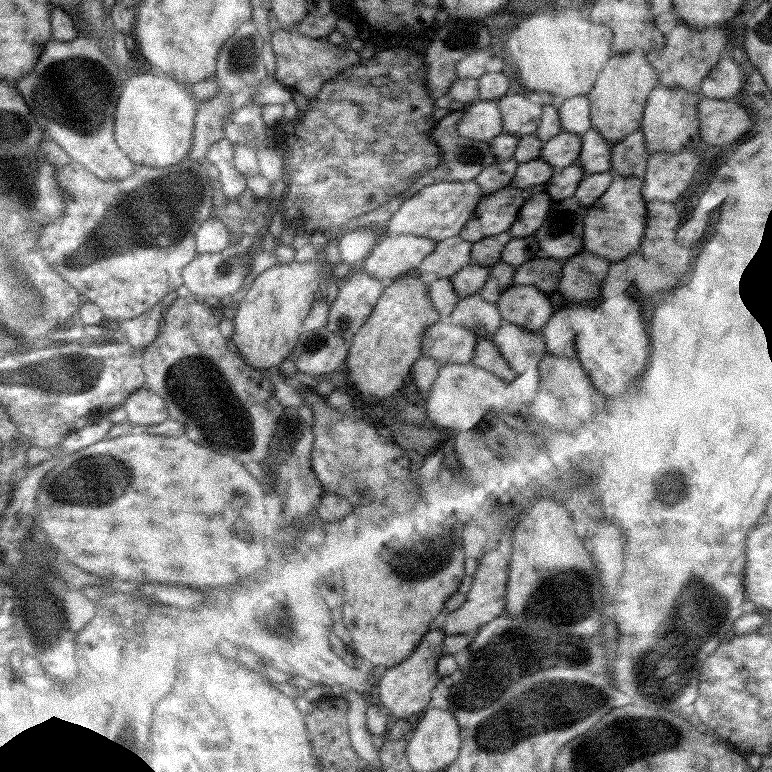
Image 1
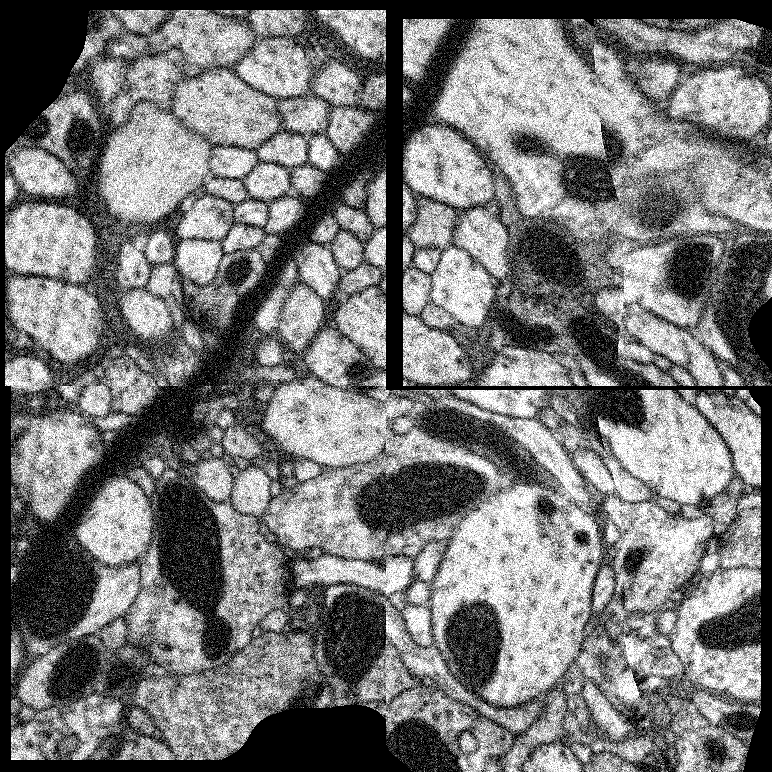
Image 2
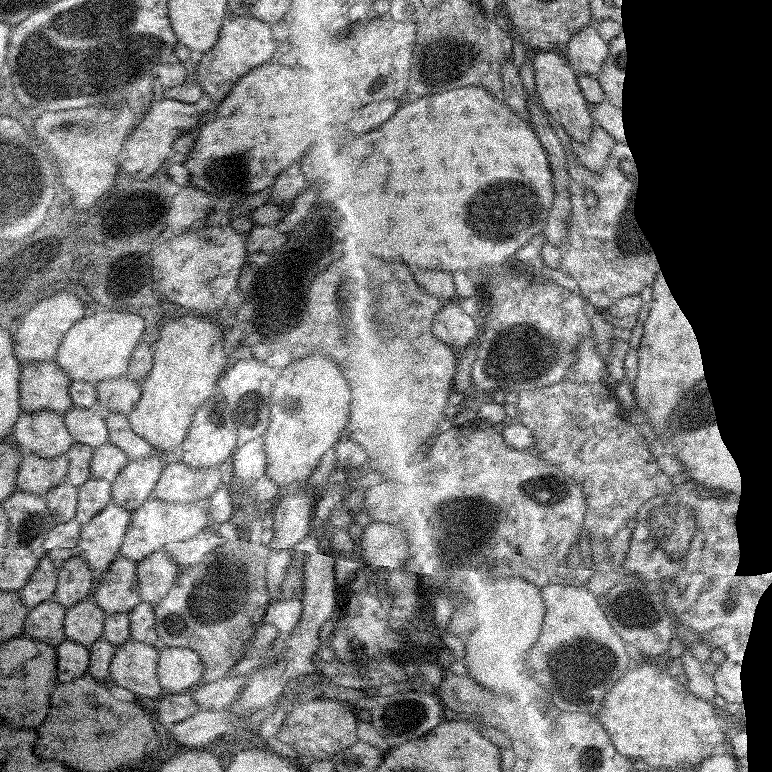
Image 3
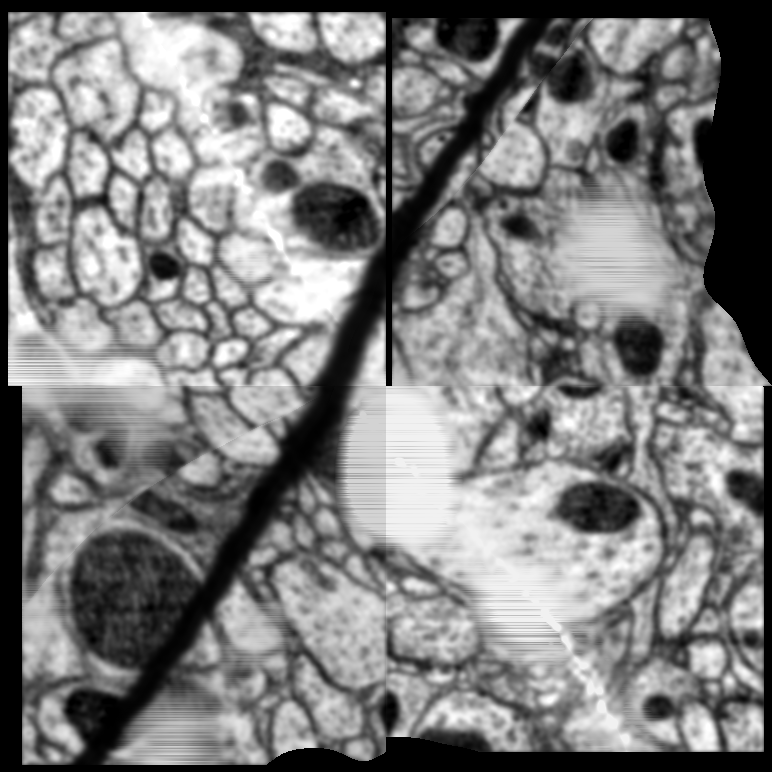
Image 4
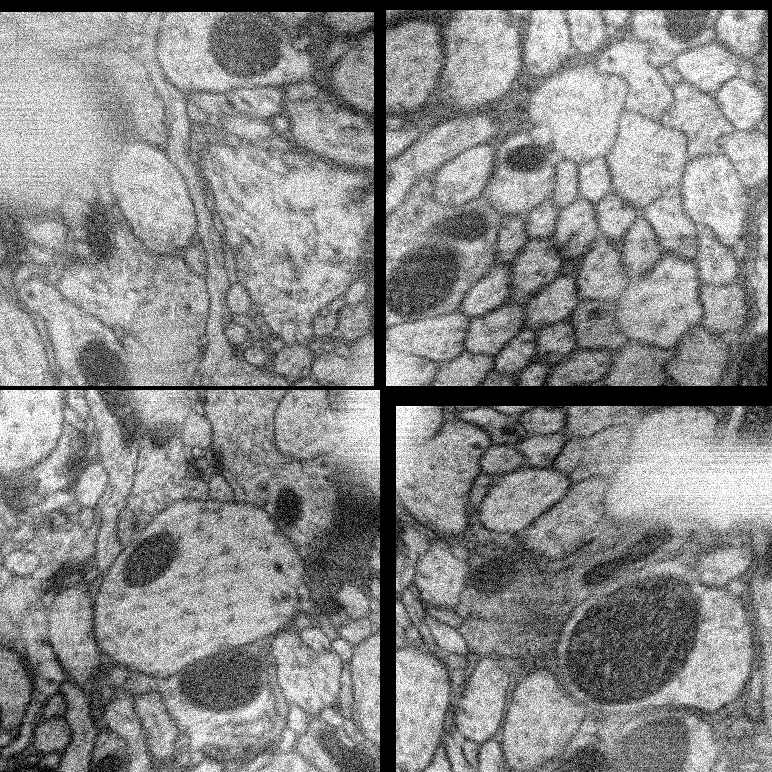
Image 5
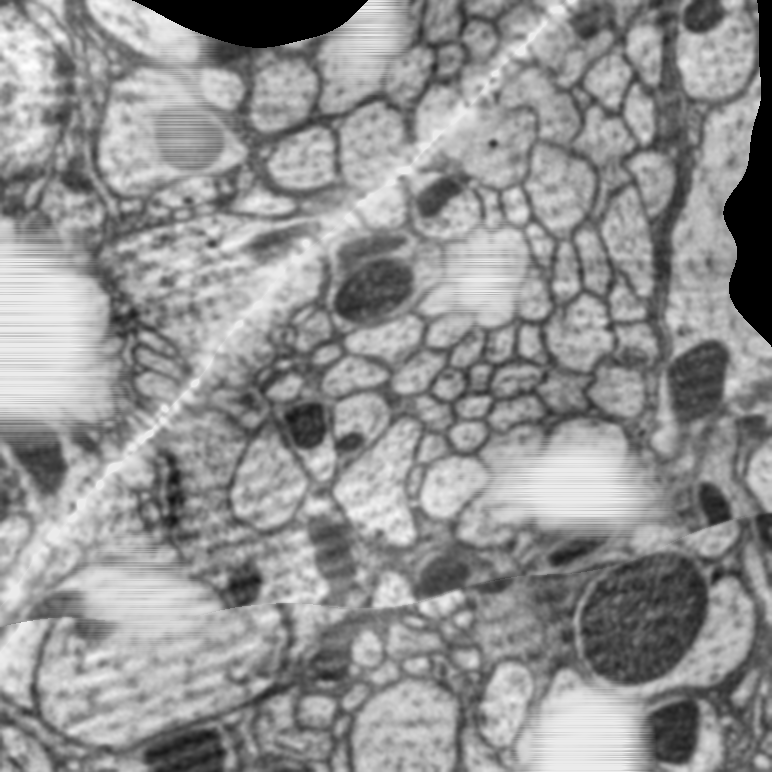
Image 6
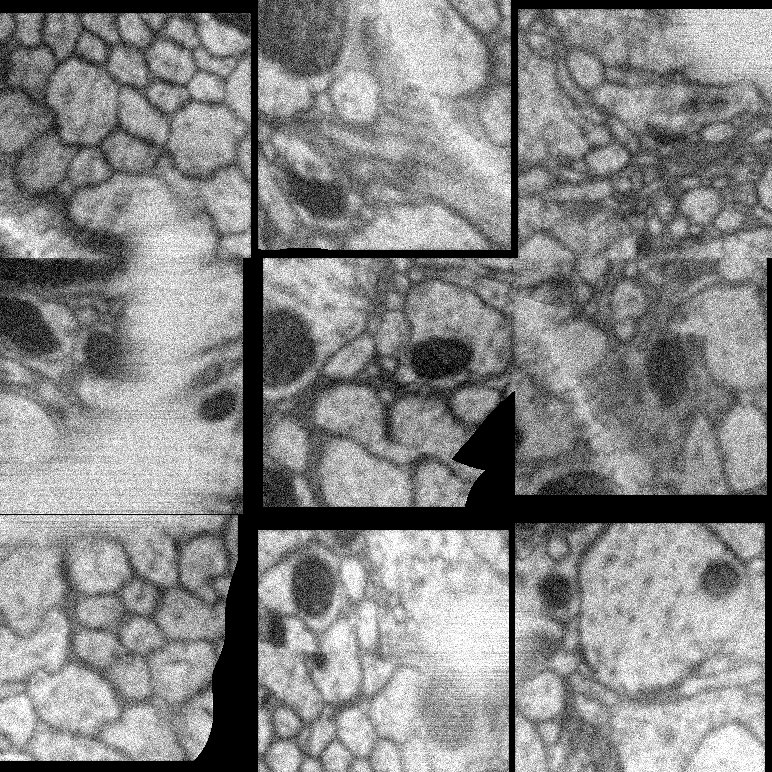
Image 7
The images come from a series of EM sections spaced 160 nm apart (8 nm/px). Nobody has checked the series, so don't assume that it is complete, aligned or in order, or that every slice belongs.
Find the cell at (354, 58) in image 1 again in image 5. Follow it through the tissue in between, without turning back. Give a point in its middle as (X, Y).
(336, 132)

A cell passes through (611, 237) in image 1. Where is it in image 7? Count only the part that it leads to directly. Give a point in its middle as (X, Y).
(85, 103)

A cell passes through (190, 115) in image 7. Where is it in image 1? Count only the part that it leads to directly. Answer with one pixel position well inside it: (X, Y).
(618, 98)

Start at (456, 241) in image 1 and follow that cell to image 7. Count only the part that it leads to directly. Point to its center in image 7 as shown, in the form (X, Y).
(356, 731)

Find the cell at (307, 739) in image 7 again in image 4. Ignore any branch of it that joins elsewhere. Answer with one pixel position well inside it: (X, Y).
(264, 352)

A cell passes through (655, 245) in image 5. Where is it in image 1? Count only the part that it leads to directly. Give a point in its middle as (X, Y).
(592, 187)

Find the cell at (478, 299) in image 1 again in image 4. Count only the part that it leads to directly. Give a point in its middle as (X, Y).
(228, 353)

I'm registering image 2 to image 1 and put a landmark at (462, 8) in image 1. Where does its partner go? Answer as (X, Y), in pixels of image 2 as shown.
(68, 255)

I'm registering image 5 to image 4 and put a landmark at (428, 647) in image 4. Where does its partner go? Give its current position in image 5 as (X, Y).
(315, 699)

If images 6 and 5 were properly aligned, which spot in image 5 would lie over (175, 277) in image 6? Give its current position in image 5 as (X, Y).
(248, 213)

